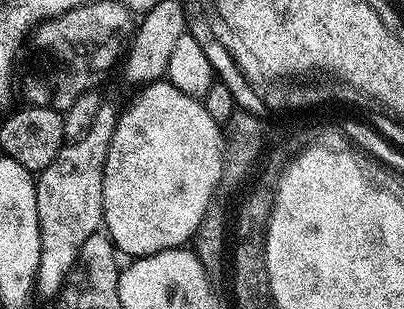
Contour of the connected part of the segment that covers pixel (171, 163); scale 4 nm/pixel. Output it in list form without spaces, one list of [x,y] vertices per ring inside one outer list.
[[[167,79],[157,80],[154,84],[145,84],[137,92],[140,93],[133,98],[132,105],[125,112],[123,109],[119,113],[116,129],[110,142],[109,153],[106,154],[104,177],[102,178],[103,227],[106,229],[107,236],[115,244],[117,253],[124,255],[125,252],[128,258],[153,256],[156,252],[179,248],[187,245],[195,237],[198,226],[204,220],[204,215],[213,207],[212,195],[215,194],[216,187],[221,187],[226,155],[226,144],[222,139],[221,125],[216,124],[214,118],[210,118],[208,108],[197,97],[182,94],[182,90],[178,90],[173,84],[169,84]]]

